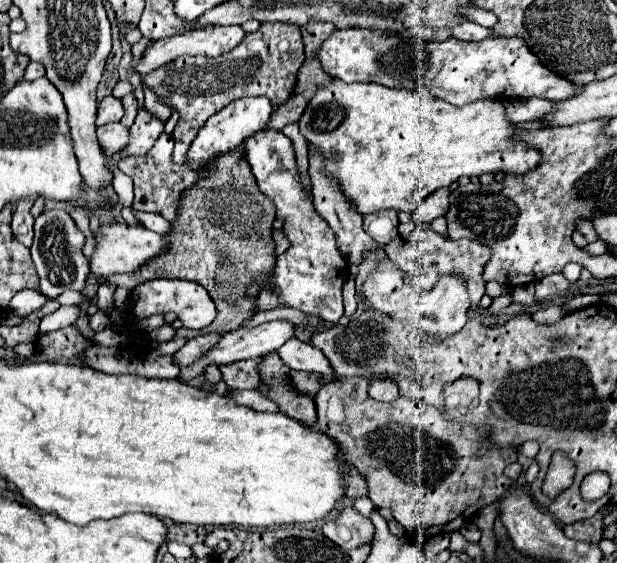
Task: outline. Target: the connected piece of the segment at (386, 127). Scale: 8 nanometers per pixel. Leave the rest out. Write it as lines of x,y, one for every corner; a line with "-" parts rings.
333,80
331,84
321,88
311,98
309,108
305,110
305,114
299,120
299,126
301,126
301,134
305,136
305,140
315,144
319,148
319,152
325,156
327,172
331,172
339,178
339,184
341,184
345,196
349,196
355,202
355,206
361,214
369,214
369,212
377,212
377,210
385,210
385,208
393,208
397,212
399,210
415,212
429,194
433,194
439,188
449,188
461,176
481,176
481,174
497,174
497,172
521,176
521,174
527,174
533,168
537,168
537,164
541,162
541,152
537,148
533,148
525,140
515,138
517,126
515,126
515,122
511,122
507,118
507,110
503,106
503,102
495,100
495,98
483,98
483,100
477,100
477,102
471,102
471,104
465,104
465,106
453,106
453,104
433,96
425,88
423,90
405,90
405,88
399,90
399,88
387,88
383,84
345,84
341,80

